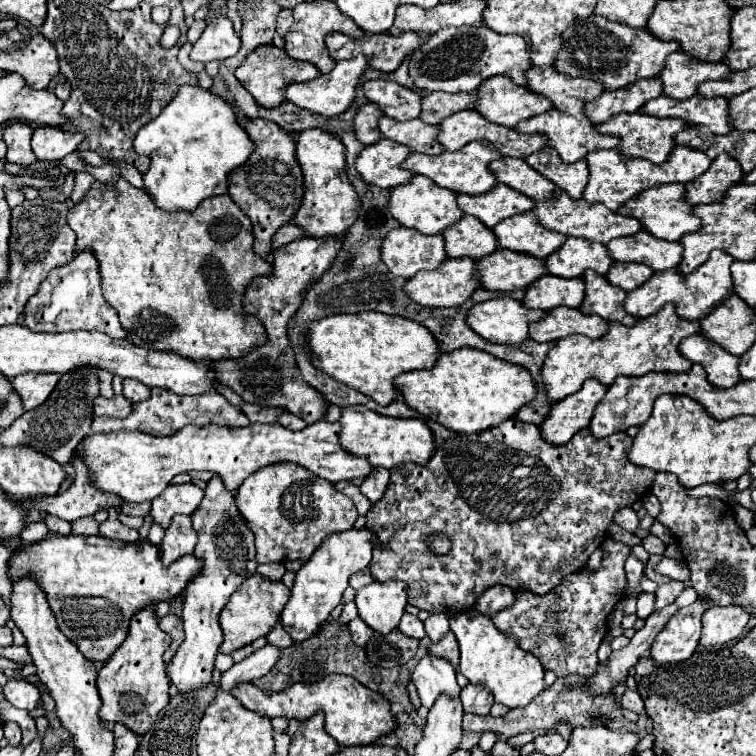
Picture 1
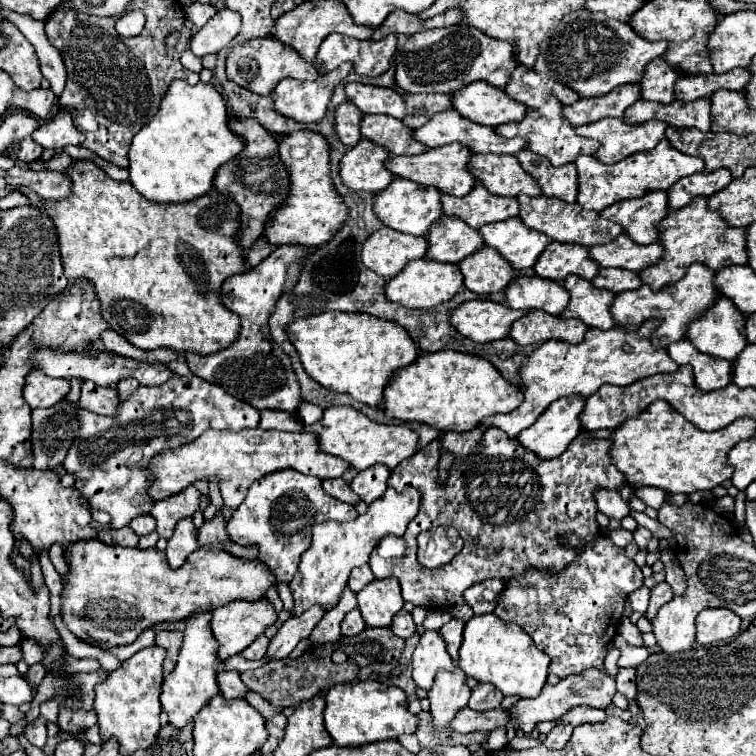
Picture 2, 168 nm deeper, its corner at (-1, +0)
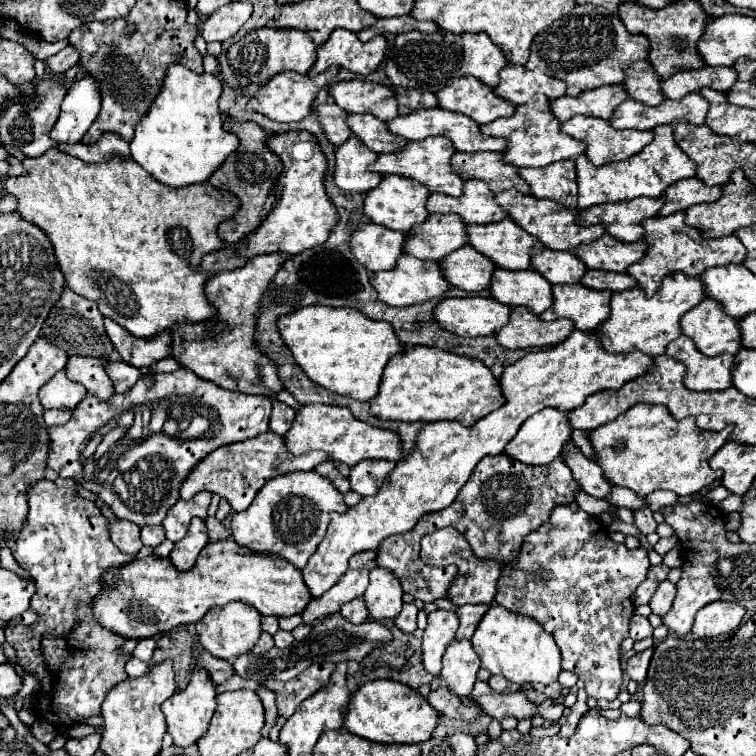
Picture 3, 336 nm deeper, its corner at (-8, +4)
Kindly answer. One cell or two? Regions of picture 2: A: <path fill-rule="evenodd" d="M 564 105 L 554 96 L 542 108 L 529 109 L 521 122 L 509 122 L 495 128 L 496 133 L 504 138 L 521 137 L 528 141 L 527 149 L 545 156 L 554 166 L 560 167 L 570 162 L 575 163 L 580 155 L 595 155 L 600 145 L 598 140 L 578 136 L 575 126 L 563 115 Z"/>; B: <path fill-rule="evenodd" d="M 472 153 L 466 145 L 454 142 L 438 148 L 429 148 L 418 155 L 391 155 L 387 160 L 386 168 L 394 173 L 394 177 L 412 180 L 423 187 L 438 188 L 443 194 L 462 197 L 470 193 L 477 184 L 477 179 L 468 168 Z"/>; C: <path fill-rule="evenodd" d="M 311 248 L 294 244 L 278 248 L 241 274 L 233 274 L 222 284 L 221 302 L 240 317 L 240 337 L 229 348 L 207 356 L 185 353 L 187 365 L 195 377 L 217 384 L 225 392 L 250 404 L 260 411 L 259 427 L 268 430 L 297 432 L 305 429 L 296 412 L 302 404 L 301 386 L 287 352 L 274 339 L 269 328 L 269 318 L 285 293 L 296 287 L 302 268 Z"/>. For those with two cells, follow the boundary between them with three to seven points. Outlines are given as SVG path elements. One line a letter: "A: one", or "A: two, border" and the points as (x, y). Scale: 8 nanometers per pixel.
A: one
B: one
C: two, border (260, 411), (264, 408), (269, 408), (296, 413)

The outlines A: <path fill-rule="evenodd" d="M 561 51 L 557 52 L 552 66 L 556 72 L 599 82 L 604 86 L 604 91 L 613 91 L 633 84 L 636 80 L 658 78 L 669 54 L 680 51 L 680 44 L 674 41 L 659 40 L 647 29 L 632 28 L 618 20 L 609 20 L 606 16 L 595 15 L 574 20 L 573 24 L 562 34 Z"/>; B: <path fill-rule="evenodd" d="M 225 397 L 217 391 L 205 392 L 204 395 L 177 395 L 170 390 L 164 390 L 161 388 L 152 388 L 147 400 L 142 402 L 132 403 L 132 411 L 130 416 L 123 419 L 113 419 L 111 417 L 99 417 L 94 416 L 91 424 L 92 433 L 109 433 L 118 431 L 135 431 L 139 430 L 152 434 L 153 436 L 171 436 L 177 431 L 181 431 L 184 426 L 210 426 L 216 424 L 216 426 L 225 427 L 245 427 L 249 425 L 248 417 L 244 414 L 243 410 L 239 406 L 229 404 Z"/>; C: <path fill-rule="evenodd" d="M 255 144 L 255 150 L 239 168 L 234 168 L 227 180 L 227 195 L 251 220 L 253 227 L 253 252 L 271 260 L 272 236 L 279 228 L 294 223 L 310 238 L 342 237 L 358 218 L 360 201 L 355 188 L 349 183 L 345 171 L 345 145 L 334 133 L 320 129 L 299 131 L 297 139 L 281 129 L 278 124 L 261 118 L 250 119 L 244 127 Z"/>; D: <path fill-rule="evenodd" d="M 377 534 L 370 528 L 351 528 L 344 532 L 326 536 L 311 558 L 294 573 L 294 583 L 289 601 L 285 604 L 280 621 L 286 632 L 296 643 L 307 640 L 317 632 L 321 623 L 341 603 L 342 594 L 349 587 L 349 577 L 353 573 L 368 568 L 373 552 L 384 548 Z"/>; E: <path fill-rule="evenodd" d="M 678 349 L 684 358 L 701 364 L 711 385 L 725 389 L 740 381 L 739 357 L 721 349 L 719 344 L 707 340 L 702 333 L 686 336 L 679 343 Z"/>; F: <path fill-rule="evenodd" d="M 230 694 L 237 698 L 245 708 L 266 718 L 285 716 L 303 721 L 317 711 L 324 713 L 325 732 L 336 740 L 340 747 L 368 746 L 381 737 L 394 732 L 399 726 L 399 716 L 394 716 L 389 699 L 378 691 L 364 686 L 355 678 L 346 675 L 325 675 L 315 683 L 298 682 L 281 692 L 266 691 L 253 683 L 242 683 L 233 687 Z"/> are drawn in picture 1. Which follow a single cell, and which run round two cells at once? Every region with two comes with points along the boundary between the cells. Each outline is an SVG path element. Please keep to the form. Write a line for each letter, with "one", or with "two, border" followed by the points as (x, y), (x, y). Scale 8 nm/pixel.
A: one
B: one
C: two, border (294, 140), (294, 158), (302, 173), (303, 192), (300, 204), (292, 216), (292, 222)
D: one
E: one
F: one

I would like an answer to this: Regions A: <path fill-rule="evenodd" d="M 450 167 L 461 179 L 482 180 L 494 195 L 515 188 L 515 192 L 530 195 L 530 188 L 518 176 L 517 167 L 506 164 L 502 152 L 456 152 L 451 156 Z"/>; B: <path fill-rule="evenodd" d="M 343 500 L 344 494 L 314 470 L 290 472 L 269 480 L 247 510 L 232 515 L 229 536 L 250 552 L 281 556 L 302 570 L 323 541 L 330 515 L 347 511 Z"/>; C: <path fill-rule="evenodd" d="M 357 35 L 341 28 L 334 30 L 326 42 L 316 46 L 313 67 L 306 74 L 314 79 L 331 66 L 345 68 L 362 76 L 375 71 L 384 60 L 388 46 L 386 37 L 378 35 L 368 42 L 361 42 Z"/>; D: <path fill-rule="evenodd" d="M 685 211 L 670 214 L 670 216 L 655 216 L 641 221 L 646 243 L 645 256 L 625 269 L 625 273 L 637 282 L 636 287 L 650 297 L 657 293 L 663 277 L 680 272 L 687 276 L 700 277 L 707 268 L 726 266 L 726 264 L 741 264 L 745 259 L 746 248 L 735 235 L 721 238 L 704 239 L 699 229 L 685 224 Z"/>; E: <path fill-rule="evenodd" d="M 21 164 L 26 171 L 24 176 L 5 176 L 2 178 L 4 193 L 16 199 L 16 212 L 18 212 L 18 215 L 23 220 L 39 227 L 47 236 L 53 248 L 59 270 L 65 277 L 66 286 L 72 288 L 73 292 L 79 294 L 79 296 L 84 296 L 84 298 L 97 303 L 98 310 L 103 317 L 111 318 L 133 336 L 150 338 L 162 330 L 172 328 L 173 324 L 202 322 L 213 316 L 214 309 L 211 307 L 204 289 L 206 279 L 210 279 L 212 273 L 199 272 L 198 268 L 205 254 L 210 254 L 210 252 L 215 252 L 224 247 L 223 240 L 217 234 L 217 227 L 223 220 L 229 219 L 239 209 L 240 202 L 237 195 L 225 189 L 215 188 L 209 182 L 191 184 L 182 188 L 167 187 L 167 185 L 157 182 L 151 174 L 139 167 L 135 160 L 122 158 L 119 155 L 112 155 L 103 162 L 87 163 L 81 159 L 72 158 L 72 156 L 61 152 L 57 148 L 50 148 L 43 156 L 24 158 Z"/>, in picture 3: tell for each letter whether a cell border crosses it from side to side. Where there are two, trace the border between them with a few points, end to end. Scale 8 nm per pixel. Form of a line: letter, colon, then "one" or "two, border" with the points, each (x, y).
A: one
B: one
C: one
D: one
E: one

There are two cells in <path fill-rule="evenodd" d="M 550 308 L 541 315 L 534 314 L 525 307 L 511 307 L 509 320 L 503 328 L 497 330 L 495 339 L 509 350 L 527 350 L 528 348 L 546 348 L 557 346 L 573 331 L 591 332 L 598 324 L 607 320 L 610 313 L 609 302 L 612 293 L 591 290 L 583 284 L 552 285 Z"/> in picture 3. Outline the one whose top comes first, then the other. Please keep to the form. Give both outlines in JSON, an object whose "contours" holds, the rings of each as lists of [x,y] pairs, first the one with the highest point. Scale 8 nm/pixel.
{"contours":[[[[580,283],[558,284],[552,285],[550,295],[550,308],[538,315],[538,318],[544,321],[568,319],[573,323],[574,331],[591,332],[597,328],[598,324],[607,320],[610,313],[609,302],[612,293],[608,291],[591,290]]],[[[511,307],[509,320],[497,330],[495,339],[509,350],[557,346],[571,335],[574,326],[568,319],[544,321],[525,307]]]]}

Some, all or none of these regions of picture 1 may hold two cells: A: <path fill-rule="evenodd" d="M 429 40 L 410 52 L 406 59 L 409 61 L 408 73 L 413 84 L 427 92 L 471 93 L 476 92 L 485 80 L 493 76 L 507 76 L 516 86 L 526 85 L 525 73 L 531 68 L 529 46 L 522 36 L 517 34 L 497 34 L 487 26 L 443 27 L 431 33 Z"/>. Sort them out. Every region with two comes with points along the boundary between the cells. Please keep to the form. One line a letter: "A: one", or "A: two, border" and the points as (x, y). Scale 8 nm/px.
A: one

